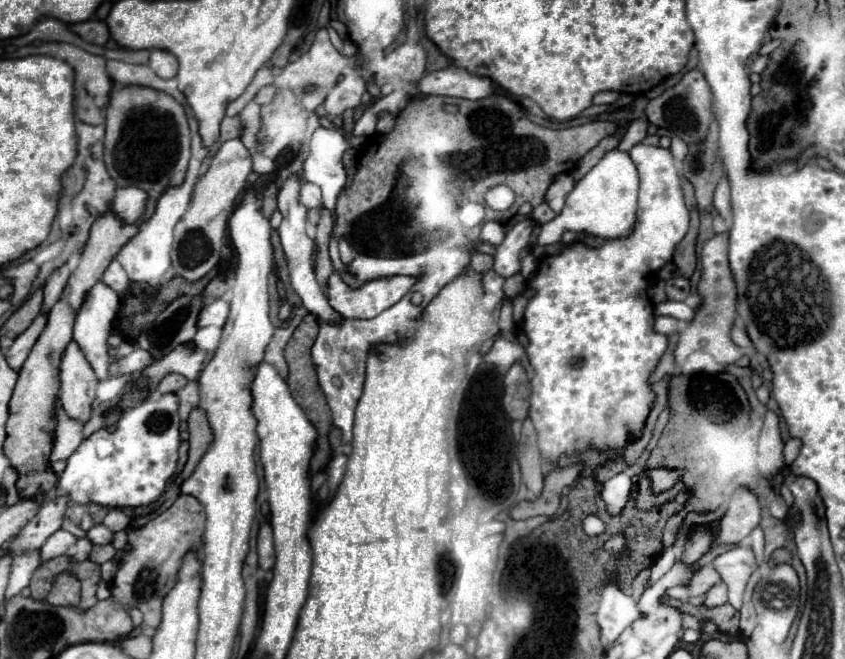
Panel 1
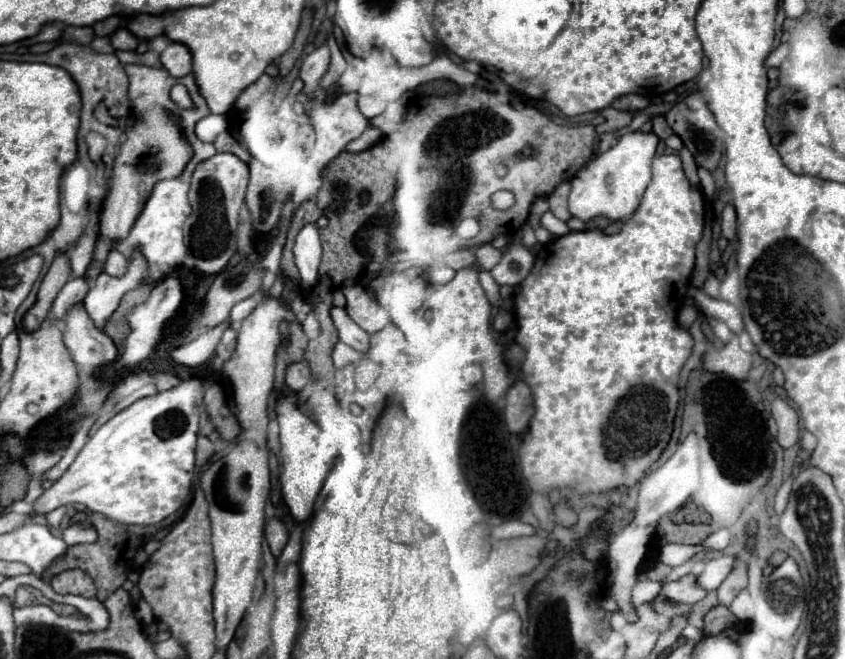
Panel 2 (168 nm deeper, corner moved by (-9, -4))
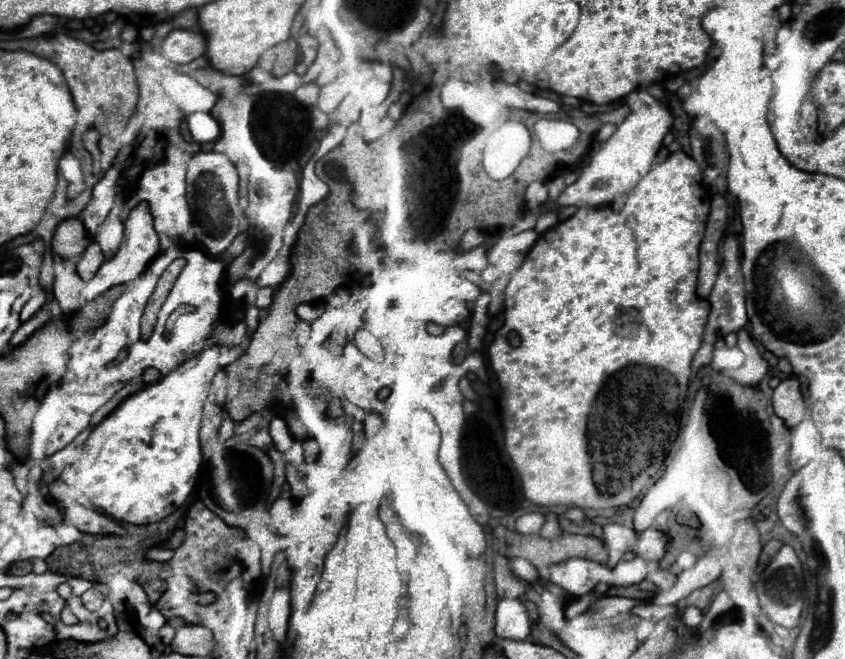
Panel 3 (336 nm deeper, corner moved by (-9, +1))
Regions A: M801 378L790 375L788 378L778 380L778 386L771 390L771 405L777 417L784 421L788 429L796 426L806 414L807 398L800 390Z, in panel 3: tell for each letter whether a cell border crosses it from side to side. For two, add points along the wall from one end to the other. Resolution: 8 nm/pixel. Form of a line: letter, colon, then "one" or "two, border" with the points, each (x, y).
A: one

